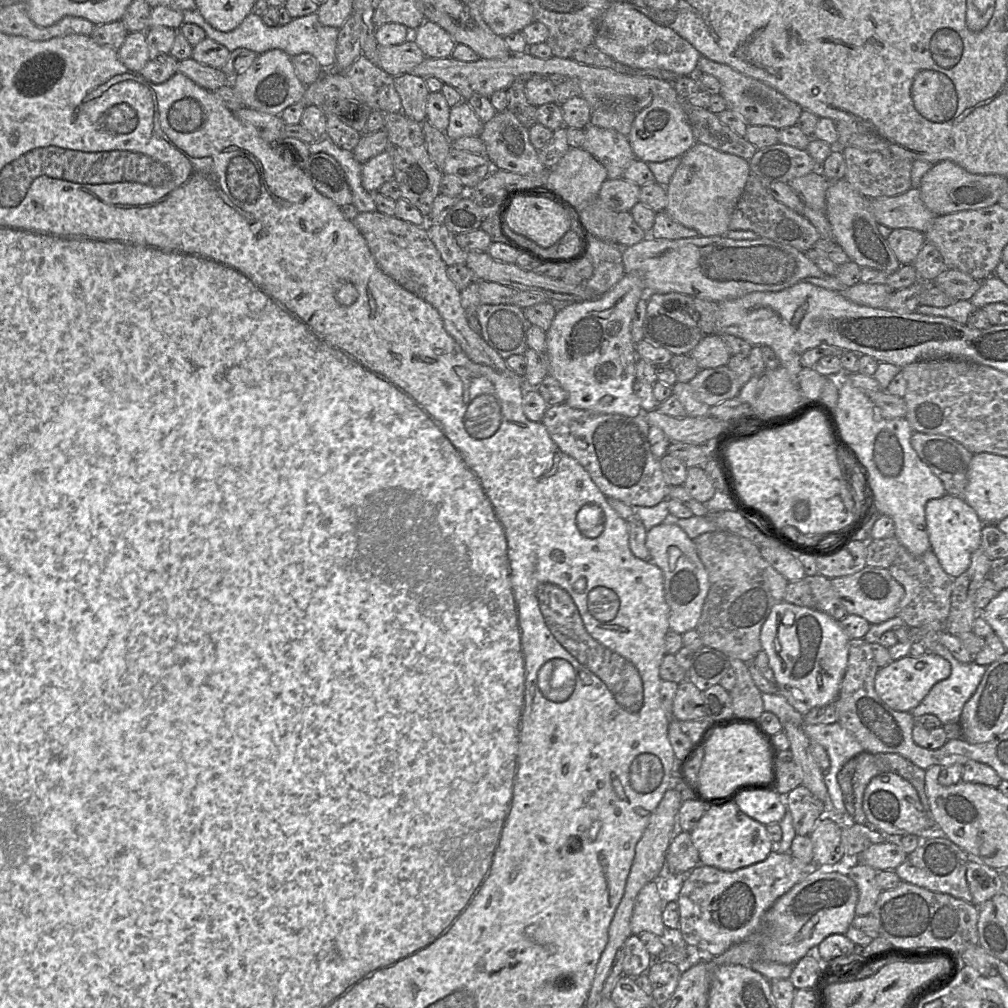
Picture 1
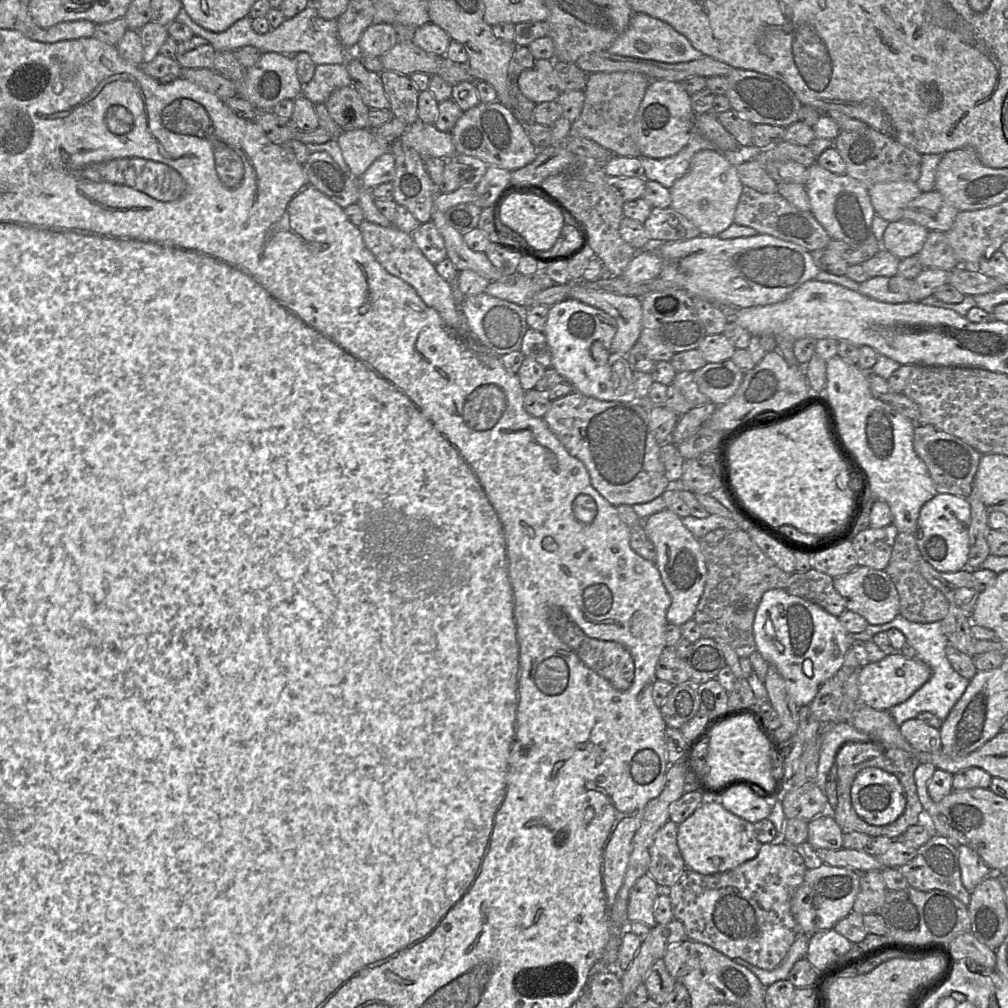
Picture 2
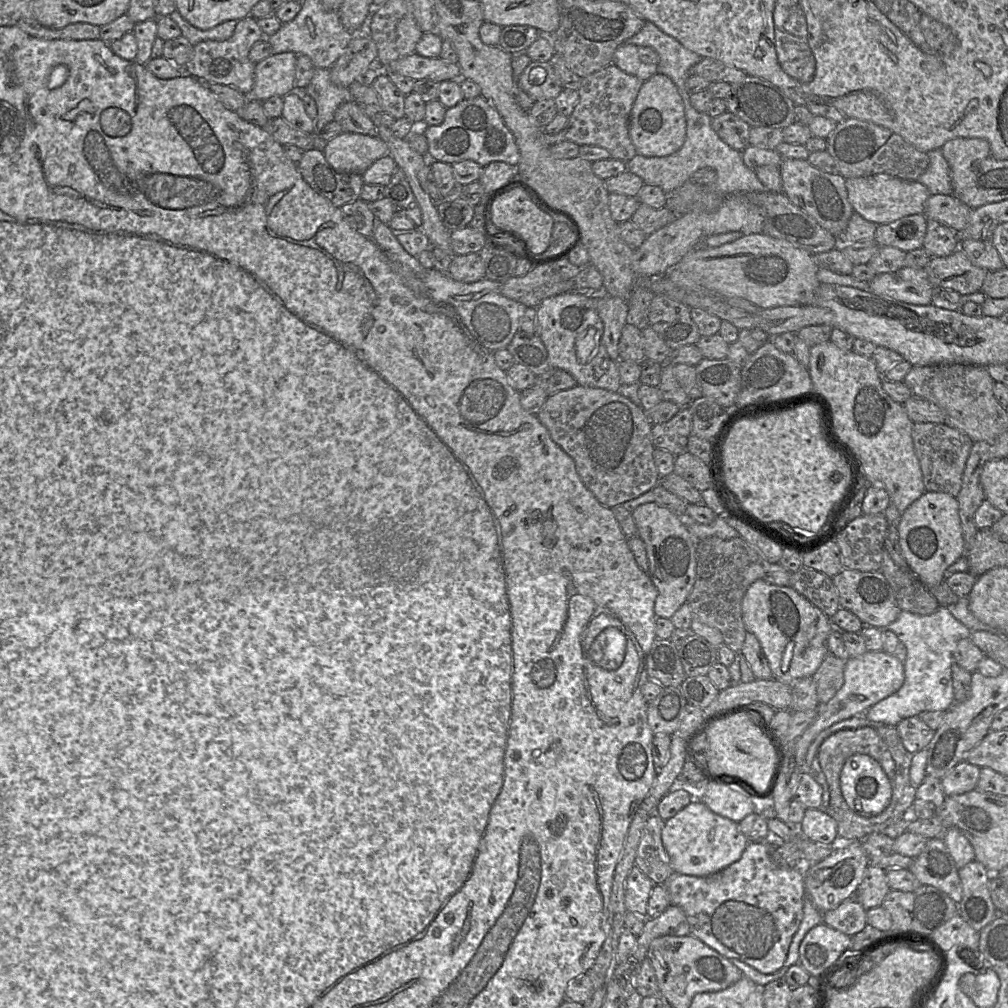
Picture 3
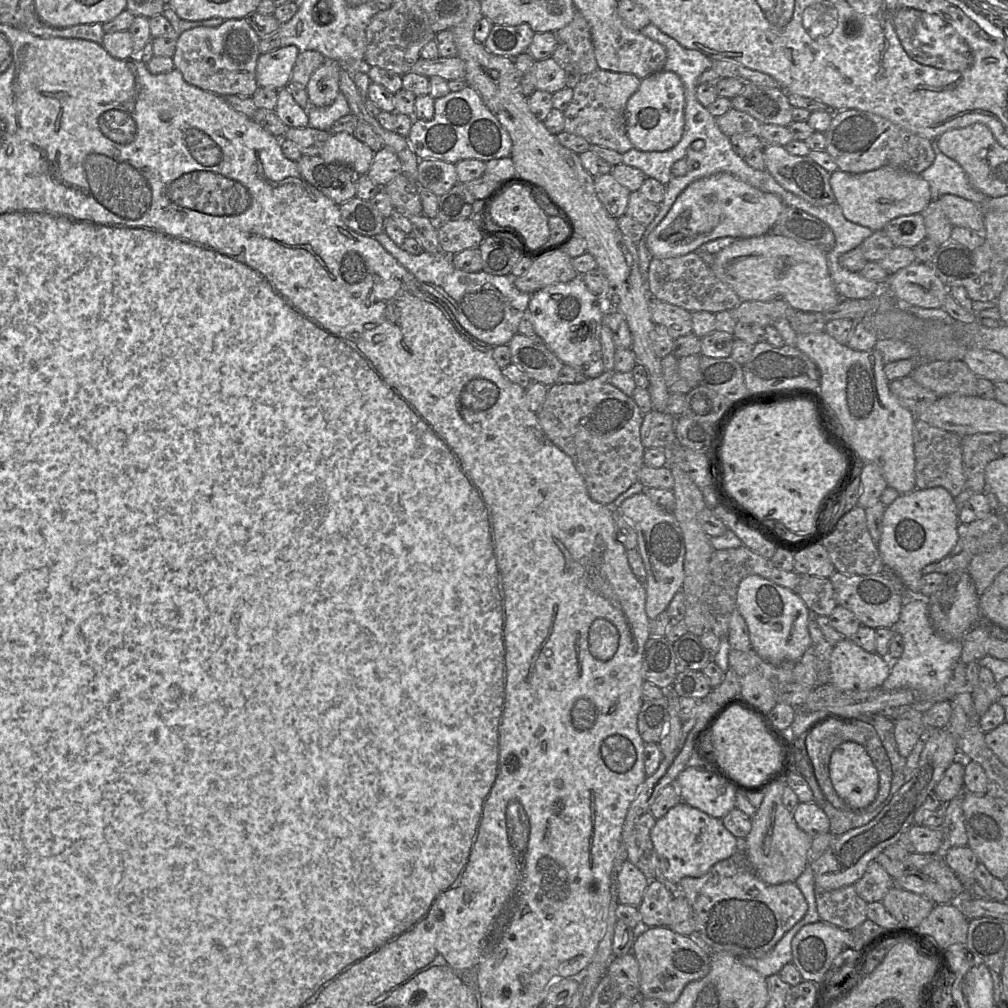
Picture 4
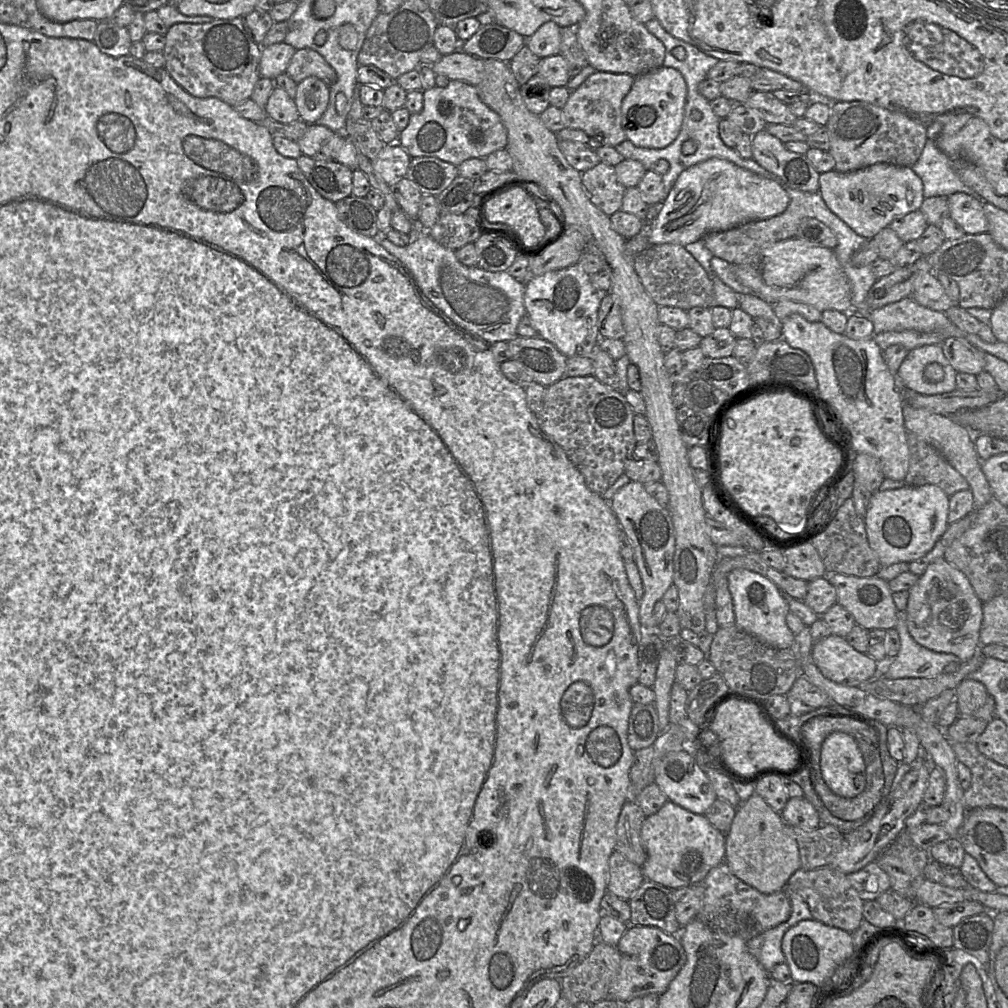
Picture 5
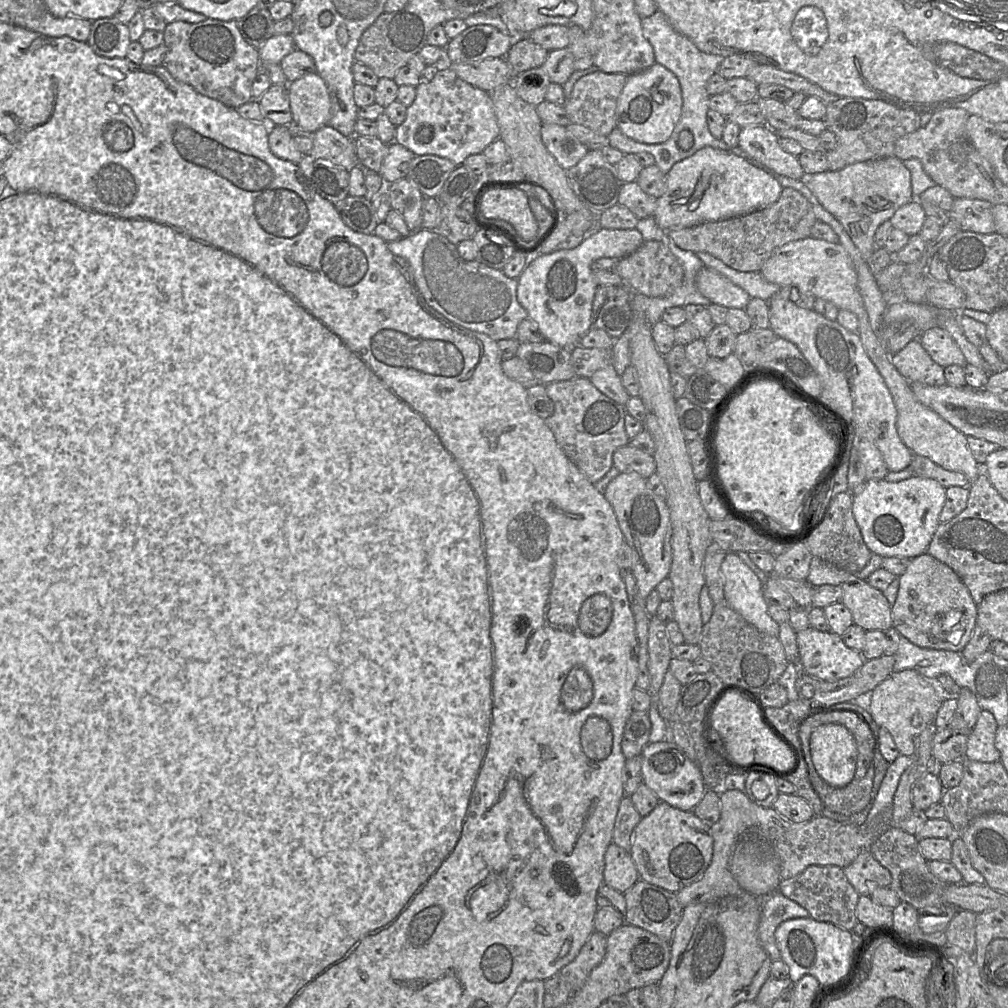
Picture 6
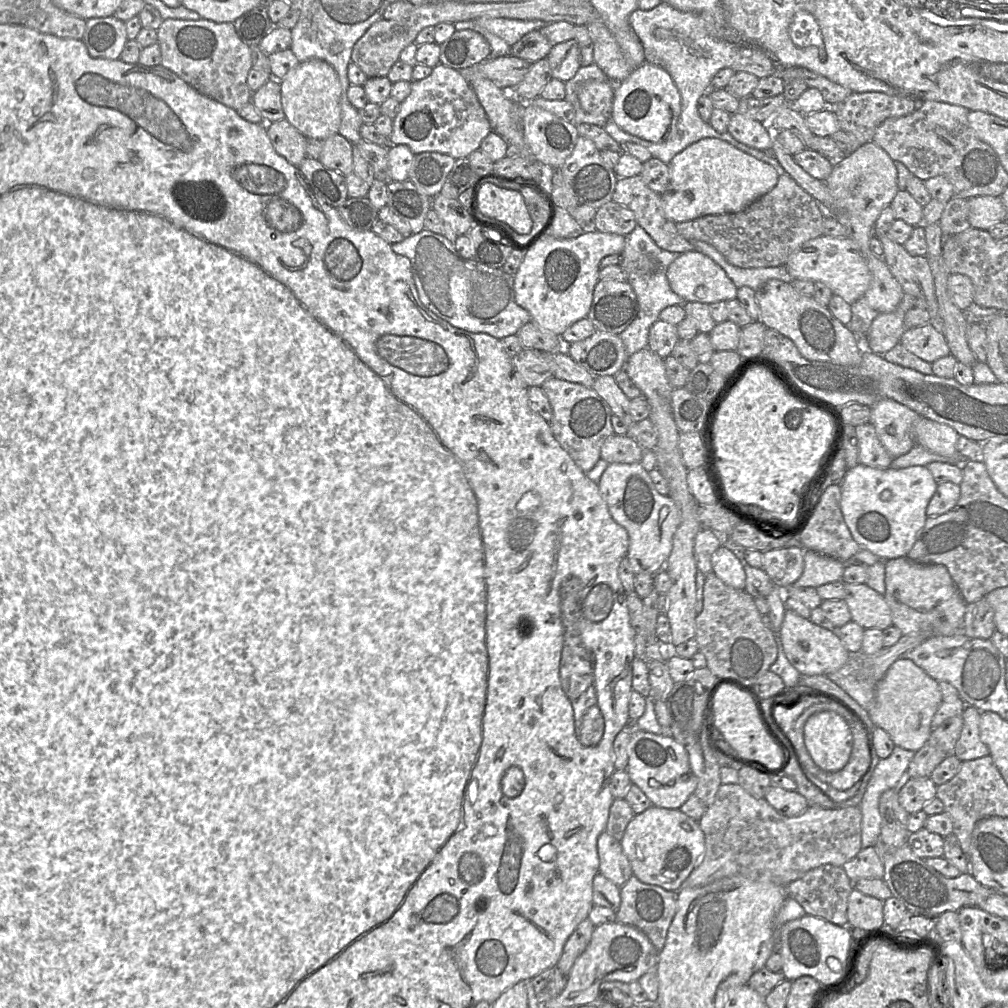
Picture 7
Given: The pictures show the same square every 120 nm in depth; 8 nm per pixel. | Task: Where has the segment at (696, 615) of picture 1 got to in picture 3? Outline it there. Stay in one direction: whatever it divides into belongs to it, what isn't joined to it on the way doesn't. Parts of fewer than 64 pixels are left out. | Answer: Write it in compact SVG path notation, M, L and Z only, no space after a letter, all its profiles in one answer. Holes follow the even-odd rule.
M656 502L637 506L632 512L637 535L643 540L648 557L648 575L657 588L654 604L657 617L671 618L683 605L696 579L696 541L689 533L686 520Z

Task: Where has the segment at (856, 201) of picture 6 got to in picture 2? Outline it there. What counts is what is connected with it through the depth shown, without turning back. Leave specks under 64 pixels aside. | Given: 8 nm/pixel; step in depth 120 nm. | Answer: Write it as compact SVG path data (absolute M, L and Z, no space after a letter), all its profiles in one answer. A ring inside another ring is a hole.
M881 182L868 187L875 214L884 220L895 222L902 219L905 207L920 195L915 182Z

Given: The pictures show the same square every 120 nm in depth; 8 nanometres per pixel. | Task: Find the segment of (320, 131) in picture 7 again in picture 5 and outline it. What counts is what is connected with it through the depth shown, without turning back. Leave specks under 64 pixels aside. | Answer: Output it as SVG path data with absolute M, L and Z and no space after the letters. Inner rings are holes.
M308 77L297 84L294 103L300 120L314 124L328 107L329 85L317 77Z

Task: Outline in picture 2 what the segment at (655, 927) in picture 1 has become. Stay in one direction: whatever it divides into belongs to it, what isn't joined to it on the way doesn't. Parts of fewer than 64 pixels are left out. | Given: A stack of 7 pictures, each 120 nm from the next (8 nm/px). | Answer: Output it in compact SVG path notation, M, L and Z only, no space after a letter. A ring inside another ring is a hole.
M644 874L633 885L628 900L627 916L630 922L641 922L654 927L654 907L659 895L659 886L649 875Z

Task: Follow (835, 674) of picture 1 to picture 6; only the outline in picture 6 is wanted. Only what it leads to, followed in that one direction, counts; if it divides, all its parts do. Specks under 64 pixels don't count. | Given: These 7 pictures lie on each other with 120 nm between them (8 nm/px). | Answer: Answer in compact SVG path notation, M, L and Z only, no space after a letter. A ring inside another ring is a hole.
M735 552L726 554L721 574L726 604L761 632L778 637L779 624L767 612L760 578Z

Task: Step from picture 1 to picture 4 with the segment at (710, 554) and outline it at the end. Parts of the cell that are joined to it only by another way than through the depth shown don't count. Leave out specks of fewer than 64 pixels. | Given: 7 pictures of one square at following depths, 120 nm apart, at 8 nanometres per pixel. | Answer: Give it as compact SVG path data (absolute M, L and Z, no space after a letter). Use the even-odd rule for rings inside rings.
M744 545L738 548L714 550L708 567L702 608L711 626L711 631L720 639L728 639L729 619L736 609L737 589L740 582L749 575L761 576L790 590L796 590L801 579L795 571L776 568L770 559L754 553Z

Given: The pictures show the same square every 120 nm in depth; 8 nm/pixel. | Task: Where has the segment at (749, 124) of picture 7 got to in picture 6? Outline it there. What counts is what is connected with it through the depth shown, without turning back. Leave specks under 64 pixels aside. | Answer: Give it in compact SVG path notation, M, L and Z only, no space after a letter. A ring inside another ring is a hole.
M766 124L741 128L739 146L751 158L779 175L795 180L806 178L798 157L781 148L777 133Z

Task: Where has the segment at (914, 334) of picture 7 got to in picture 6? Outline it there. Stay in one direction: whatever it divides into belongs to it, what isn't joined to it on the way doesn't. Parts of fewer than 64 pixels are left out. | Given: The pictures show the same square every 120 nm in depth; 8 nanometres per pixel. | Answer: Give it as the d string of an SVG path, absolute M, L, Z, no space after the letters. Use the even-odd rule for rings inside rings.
M939 326L921 332L918 337L921 345L940 366L960 365L967 362L953 338Z

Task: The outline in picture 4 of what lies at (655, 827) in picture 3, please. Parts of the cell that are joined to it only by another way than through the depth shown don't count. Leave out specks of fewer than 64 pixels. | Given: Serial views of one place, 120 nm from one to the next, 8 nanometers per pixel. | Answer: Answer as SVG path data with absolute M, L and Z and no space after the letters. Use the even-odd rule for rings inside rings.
M650 812L641 815L625 843L627 860L638 867L648 880L661 876L658 856L650 837L656 820Z

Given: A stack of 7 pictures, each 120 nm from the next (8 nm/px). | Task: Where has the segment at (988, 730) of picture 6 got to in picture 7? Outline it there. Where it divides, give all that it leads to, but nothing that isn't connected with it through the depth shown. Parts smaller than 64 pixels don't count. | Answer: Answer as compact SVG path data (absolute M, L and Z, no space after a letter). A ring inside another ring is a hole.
M965 706L962 711L963 728L953 750L962 762L990 755L989 748L980 739L980 715L981 712L972 706Z

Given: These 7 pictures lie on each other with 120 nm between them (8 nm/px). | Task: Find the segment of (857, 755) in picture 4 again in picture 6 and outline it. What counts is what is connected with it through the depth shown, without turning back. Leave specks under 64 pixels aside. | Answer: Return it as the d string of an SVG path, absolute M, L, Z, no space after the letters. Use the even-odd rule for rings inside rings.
M829 723L811 734L810 753L817 773L834 787L852 782L857 764L857 746L852 733L843 725Z

